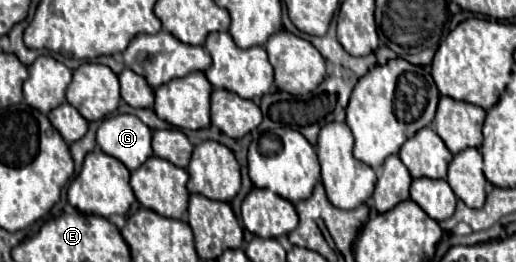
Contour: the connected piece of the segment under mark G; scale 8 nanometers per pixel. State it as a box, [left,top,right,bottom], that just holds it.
[97,115,153,171]

